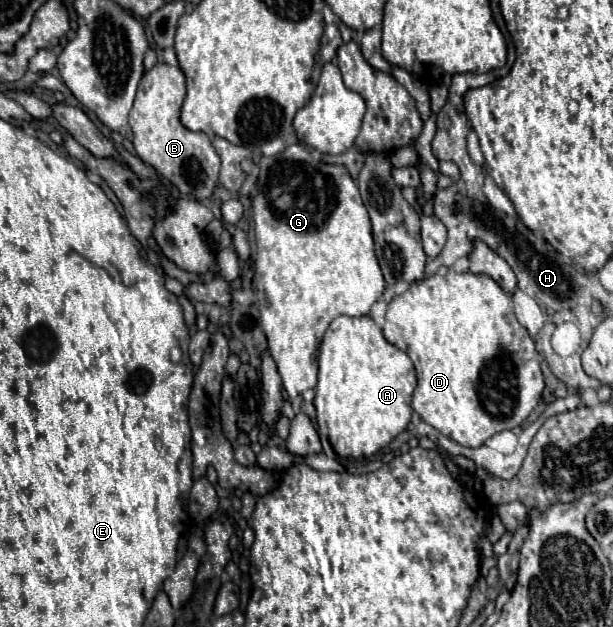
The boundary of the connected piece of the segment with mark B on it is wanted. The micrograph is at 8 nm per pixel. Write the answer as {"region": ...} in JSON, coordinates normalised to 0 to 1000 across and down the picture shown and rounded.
{"region":[[[256,100],[227,132],[220,167],[210,183],[217,206],[220,244],[243,260],[259,279],[276,285],[295,311],[334,321],[344,314],[357,289],[357,247],[334,212],[308,209],[292,193],[292,177],[302,158],[302,123],[292,107]]]}

